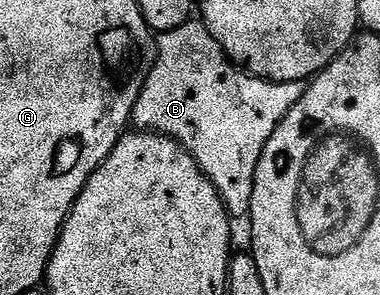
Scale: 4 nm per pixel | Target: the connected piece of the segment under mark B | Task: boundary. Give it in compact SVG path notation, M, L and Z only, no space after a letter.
M192 17L184 25L163 31L157 36L154 64L144 81L144 89L140 89L140 97L136 97L132 123L135 128L143 131L175 139L194 158L208 181L216 185L220 197L226 203L227 213L235 220L245 220L250 213L252 185L260 153L264 153L268 137L276 133L276 125L280 125L292 105L300 101L303 90L302 83L273 83L243 71L226 56L206 24Z

